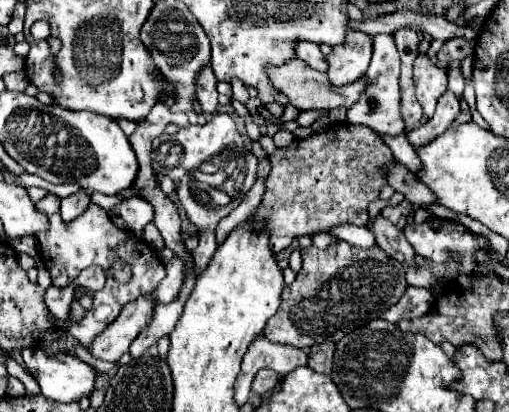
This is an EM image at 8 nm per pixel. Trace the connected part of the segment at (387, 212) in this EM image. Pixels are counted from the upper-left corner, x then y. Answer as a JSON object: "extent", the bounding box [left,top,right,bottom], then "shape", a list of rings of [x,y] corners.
{"extent":[382,201,412,231],"shape":[[[404,201],[404,203],[396,205],[396,207],[384,207],[382,215],[388,221],[392,221],[400,231],[404,231],[404,225],[408,223],[408,217],[410,217],[410,209],[412,209],[412,205],[408,201]]]}

